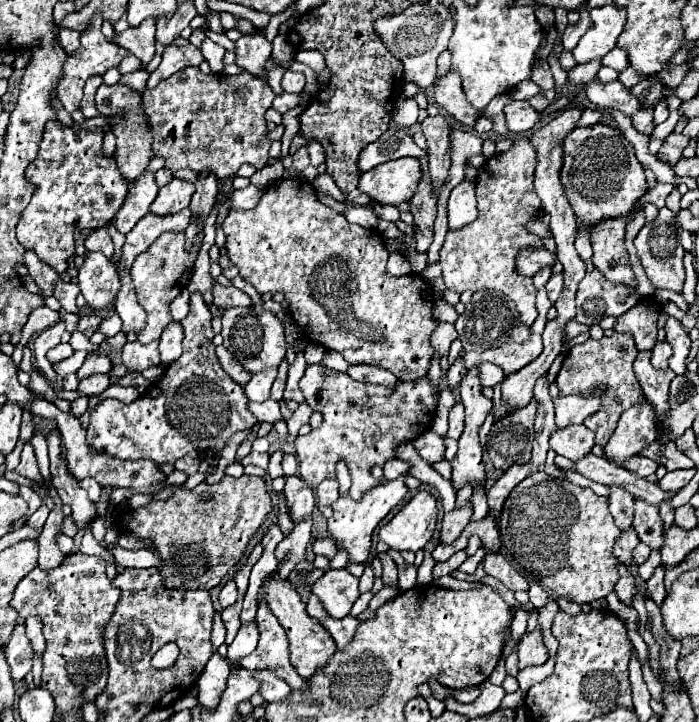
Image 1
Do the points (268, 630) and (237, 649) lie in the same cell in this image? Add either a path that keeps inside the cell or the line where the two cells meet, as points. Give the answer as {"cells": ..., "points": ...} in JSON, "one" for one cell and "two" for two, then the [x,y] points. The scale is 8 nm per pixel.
{"cells":"two","points":[[238,664],[238,660],[240,658],[250,655],[257,648],[259,642],[259,632],[258,625],[255,620]]}

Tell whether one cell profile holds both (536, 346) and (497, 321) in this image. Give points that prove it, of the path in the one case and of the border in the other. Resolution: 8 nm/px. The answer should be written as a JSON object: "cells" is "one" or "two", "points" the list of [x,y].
{"cells":"two","points":[[466,352],[474,351],[481,354],[490,348],[500,347],[506,342],[524,343],[530,339],[532,332]]}

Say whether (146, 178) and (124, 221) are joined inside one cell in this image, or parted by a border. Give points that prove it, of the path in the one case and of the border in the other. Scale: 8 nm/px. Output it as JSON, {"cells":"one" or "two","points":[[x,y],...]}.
{"cells":"one","points":[[134,199]]}

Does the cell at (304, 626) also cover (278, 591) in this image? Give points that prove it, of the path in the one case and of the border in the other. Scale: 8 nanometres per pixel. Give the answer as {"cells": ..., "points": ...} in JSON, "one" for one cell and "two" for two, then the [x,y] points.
{"cells":"one","points":[[294,617]]}

